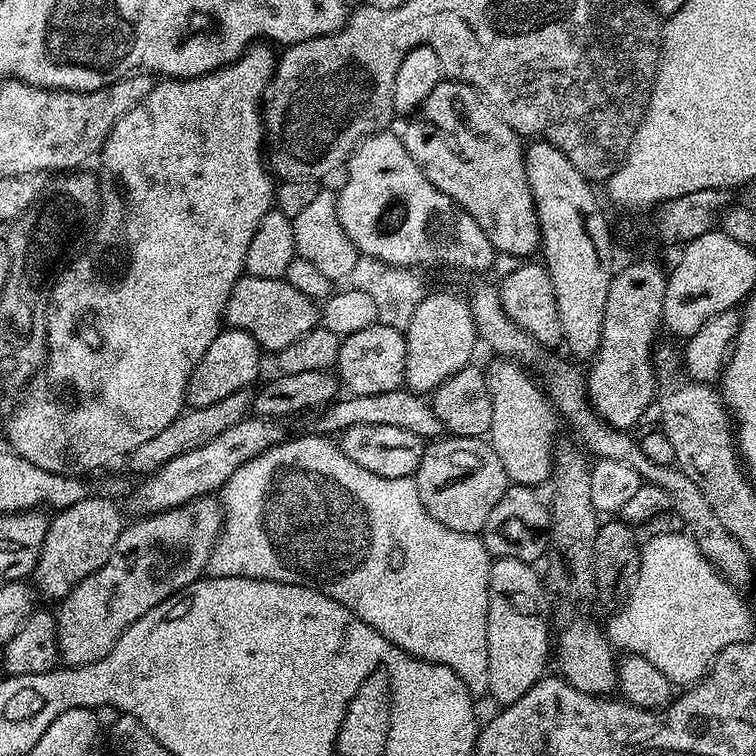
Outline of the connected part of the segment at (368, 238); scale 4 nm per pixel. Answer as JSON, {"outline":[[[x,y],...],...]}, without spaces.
{"outline":[[[385,130],[367,136],[348,157],[347,168],[348,177],[338,191],[336,205],[342,230],[346,230],[348,237],[356,244],[357,253],[411,270],[419,269],[419,264],[424,268],[431,264],[445,264],[448,268],[484,272],[498,259],[497,250],[490,238],[486,238],[482,226],[478,226],[465,208],[459,208],[447,194],[438,190],[438,186],[434,186],[434,182],[426,178],[418,162],[410,158],[403,139],[397,133],[395,136],[392,130]]]}

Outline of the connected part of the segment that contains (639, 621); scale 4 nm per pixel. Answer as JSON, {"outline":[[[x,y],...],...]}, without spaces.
{"outline":[[[684,532],[647,537],[643,541],[640,549],[640,569],[638,570],[636,586],[633,588],[632,593],[628,595],[628,599],[620,605],[619,609],[611,613],[612,621],[606,624],[609,641],[617,649],[624,648],[620,650],[623,650],[625,653],[633,652],[639,656],[646,657],[650,662],[654,662],[654,666],[658,666],[658,670],[662,670],[662,674],[666,674],[666,678],[674,686],[691,686],[695,684],[696,681],[703,678],[708,667],[714,662],[716,655],[722,650],[726,650],[726,646],[730,646],[734,642],[746,642],[754,634],[754,628],[752,628],[752,612],[744,605],[744,600],[740,597],[743,595],[737,589],[733,588],[719,572],[712,569],[711,562],[703,556],[702,550],[698,550],[698,546],[692,541],[692,537]]]}

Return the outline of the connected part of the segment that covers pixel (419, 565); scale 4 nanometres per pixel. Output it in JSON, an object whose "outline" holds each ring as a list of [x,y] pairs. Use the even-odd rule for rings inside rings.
{"outline":[[[301,434],[297,440],[291,438],[267,448],[262,454],[250,458],[227,480],[218,493],[218,499],[224,509],[224,527],[216,540],[214,550],[208,559],[206,569],[208,576],[218,578],[254,578],[255,580],[273,580],[283,584],[301,584],[307,588],[317,588],[322,594],[342,602],[346,610],[350,610],[362,622],[366,622],[382,638],[394,642],[402,650],[419,660],[429,660],[431,664],[450,666],[462,682],[473,694],[484,694],[488,690],[488,659],[486,658],[486,614],[488,613],[488,566],[490,557],[484,548],[484,541],[479,535],[471,536],[450,530],[442,526],[422,506],[422,498],[418,498],[418,486],[411,476],[402,478],[382,478],[378,474],[370,474],[370,470],[362,470],[358,462],[346,458],[346,454],[338,447],[335,439],[327,436],[310,436]]]}

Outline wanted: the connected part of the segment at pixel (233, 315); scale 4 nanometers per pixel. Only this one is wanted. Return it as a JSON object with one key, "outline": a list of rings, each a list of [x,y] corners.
{"outline":[[[243,275],[230,290],[228,305],[224,311],[227,323],[234,328],[246,330],[258,341],[265,353],[275,354],[286,350],[290,342],[298,342],[302,334],[321,323],[321,305],[299,290],[294,290],[284,279],[258,278]]]}

